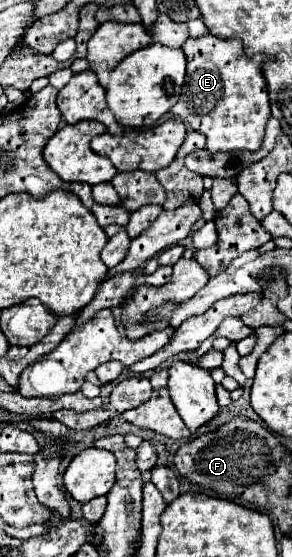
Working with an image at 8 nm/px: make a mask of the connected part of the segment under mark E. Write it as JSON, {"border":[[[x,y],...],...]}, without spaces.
{"border":[[[204,34],[188,38],[182,46],[188,66],[186,82],[180,100],[172,106],[172,114],[188,128],[206,134],[210,152],[230,150],[258,150],[264,136],[264,126],[270,118],[268,90],[262,76],[262,54],[248,58],[238,38],[216,38]]]}

